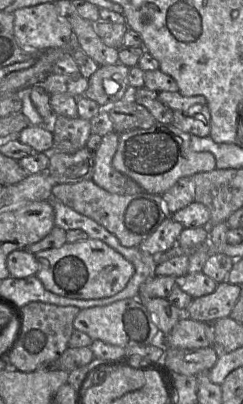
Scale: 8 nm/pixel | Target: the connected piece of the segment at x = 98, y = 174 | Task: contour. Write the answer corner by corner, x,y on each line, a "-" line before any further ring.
111,132
102,137
94,152
92,181
102,189
119,195
130,195
144,191
134,180
117,171
112,160
118,147
119,135

